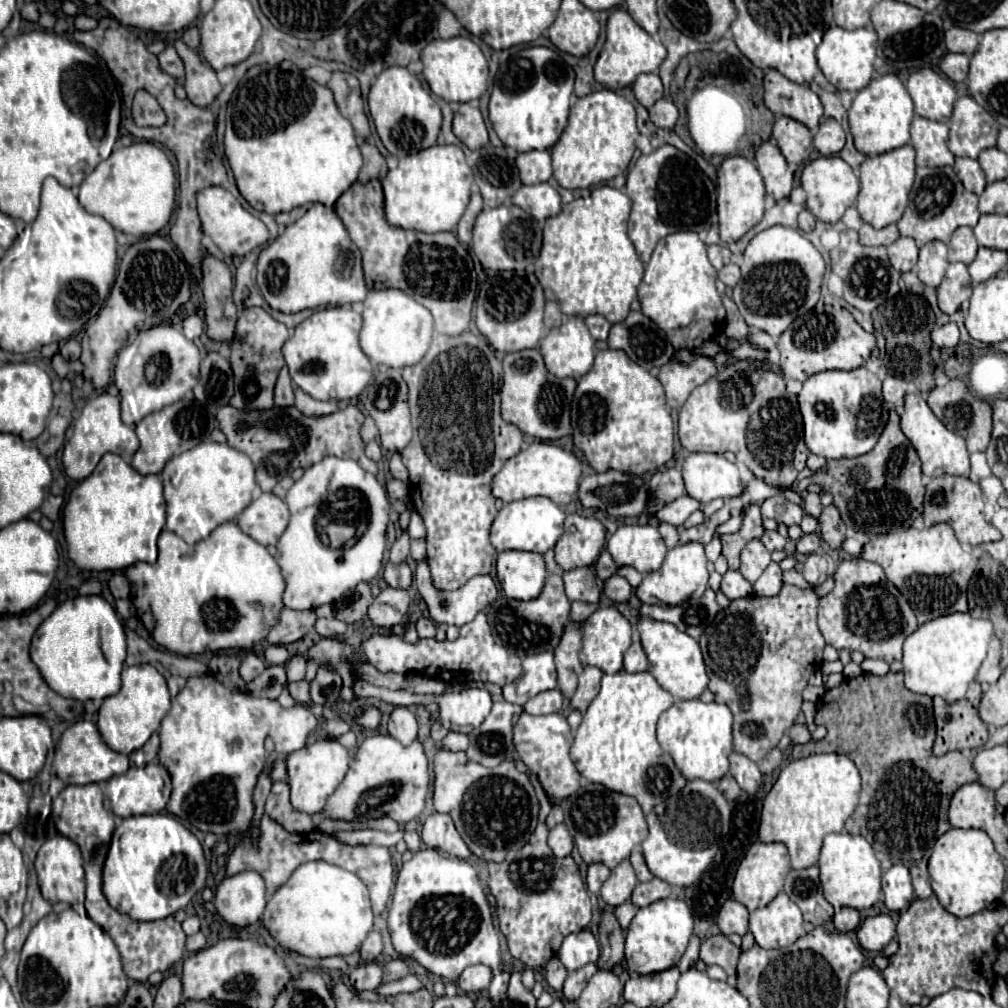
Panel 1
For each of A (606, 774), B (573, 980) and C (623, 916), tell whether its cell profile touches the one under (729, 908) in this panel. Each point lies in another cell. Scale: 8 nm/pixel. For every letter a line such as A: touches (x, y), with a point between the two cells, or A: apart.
A: apart
B: apart
C: apart

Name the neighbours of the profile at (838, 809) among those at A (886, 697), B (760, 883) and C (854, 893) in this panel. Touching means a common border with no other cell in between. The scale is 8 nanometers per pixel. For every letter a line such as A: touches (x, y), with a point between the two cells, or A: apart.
A: touches (851, 760)
B: touches (784, 845)
C: touches (822, 843)

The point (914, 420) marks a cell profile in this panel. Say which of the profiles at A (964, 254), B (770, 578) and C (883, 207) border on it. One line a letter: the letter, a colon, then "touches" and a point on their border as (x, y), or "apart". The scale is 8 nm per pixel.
A: apart
B: apart
C: apart

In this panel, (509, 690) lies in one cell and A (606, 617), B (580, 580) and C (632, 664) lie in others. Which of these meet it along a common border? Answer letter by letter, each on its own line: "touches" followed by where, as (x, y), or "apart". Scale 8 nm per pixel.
A: apart
B: apart
C: apart

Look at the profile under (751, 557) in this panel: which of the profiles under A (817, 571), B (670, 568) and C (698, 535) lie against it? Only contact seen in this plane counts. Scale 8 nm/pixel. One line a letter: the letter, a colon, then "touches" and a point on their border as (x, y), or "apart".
A: apart
B: apart
C: apart

